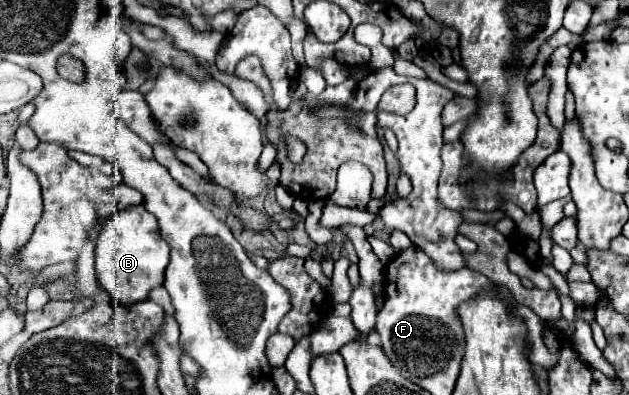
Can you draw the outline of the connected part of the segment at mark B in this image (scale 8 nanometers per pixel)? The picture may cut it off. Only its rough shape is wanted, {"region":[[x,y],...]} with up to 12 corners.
{"region":[[143,205],[103,223],[99,284],[129,309],[161,287],[169,245]]}

